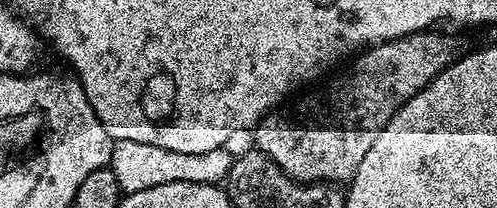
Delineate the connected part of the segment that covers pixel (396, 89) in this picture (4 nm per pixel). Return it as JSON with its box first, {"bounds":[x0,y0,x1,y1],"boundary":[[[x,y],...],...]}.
{"bounds":[253,29,459,184],"boundary":[[[434,29],[418,31],[414,35],[405,35],[387,43],[380,43],[376,47],[365,48],[361,54],[349,60],[350,68],[343,75],[336,76],[330,87],[316,92],[315,95],[306,95],[299,103],[275,109],[263,117],[257,127],[253,128],[253,146],[267,155],[289,179],[295,179],[297,183],[349,184],[356,169],[360,169],[360,161],[364,161],[364,156],[368,149],[372,149],[376,137],[380,137],[384,125],[392,121],[394,114],[409,99],[416,97],[416,93],[423,91],[441,71],[459,58],[457,37],[437,35],[438,33]]]}

